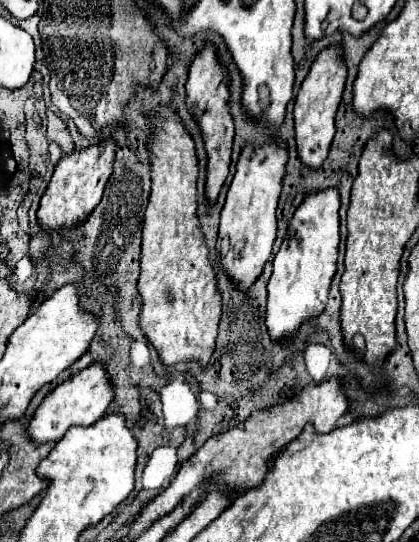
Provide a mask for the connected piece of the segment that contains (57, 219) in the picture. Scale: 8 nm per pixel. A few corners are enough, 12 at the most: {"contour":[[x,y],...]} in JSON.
{"contour":[[115,144],[71,152],[37,210],[39,228],[83,224],[103,198]]}

